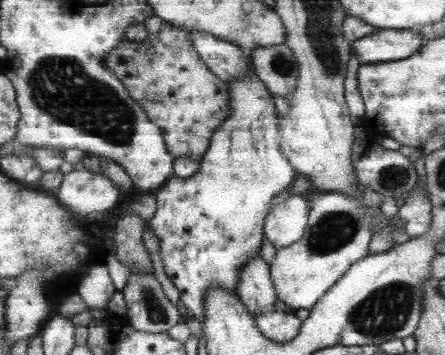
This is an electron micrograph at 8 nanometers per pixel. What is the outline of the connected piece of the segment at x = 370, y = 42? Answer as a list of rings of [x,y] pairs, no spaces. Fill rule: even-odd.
[[[379,29],[373,35],[368,35],[353,42],[353,56],[362,64],[378,64],[380,62],[392,62],[408,58],[421,48],[424,38],[416,30],[404,29]]]

